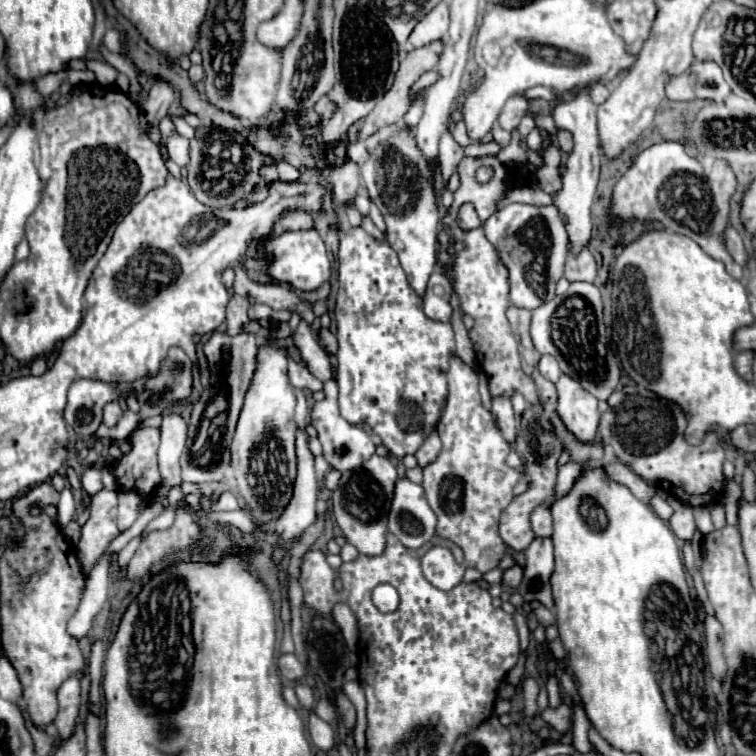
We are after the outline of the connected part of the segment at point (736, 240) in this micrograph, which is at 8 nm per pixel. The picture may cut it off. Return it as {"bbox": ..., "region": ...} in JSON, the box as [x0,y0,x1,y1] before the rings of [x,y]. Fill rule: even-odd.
{"bbox":[722,226,746,266],"region":[[[728,226],[728,228],[724,230],[724,234],[722,234],[722,240],[724,240],[726,250],[732,254],[732,258],[734,258],[740,266],[744,266],[744,264],[746,264],[746,250],[744,250],[744,244],[742,244],[742,236],[740,236],[732,226]]]}

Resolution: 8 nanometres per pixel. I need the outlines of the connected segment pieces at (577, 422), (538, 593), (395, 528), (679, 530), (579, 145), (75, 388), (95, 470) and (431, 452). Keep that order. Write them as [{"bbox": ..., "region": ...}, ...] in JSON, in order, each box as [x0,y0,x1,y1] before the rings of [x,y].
[{"bbox":[556,374,598,442],"region":[[[562,374],[556,382],[558,388],[558,414],[564,420],[566,428],[584,442],[592,442],[598,430],[598,400],[588,394],[580,382]]]},{"bbox":[518,538,554,608],"region":[[[536,538],[528,550],[524,552],[526,566],[524,578],[518,586],[518,594],[524,602],[540,602],[546,608],[552,608],[552,592],[550,592],[550,574],[554,570],[554,556],[552,556],[552,540],[550,538]]]},{"bbox":[388,478,436,548],"region":[[[402,478],[396,482],[388,530],[408,548],[420,548],[434,536],[436,514],[424,498],[420,484]]]},{"bbox":[668,498,696,540],"region":[[[668,498],[670,506],[674,508],[670,522],[670,528],[674,530],[674,534],[682,540],[692,540],[694,532],[696,532],[696,522],[694,522],[694,514],[692,514],[692,506],[688,506],[686,502],[678,500],[678,498]]]},{"bbox":[552,88,602,252],"region":[[[584,88],[584,90],[578,92],[578,96],[572,102],[558,104],[554,108],[552,116],[554,116],[556,128],[570,132],[572,138],[574,138],[574,150],[570,152],[570,156],[564,164],[564,174],[562,174],[564,188],[554,198],[554,204],[560,212],[564,212],[568,216],[566,230],[568,230],[570,242],[574,244],[574,252],[578,252],[580,248],[586,246],[586,242],[590,238],[590,230],[592,230],[590,206],[592,206],[596,184],[598,184],[598,178],[600,178],[602,148],[600,148],[600,138],[598,138],[598,128],[596,128],[596,104],[590,100],[588,88]]]},{"bbox":[64,380,116,438],"region":[[[76,380],[68,390],[68,404],[64,408],[66,424],[80,438],[90,438],[102,422],[102,406],[116,400],[116,388],[100,380]]]},{"bbox":[82,466,104,496],"region":[[[86,466],[84,472],[82,472],[82,488],[88,488],[88,496],[90,494],[96,494],[100,492],[104,486],[102,486],[102,472],[100,472],[100,466]]]},{"bbox":[414,430,440,466],"region":[[[434,430],[432,434],[426,436],[424,444],[422,444],[420,450],[414,454],[416,460],[418,460],[418,466],[426,466],[426,464],[430,464],[430,462],[438,456],[438,452],[440,452],[440,436],[438,436],[438,432]]]}]

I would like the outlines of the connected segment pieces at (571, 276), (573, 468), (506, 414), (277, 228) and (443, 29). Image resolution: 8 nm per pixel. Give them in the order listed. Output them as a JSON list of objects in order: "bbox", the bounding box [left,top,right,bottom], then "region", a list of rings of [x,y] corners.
[{"bbox":[564,244,596,282],"region":[[[568,244],[564,278],[568,282],[594,282],[596,280],[594,256],[588,250],[580,250],[580,254],[572,254],[572,244]]]},{"bbox":[556,462,582,496],"region":[[[574,462],[560,466],[558,482],[556,482],[556,494],[558,494],[558,496],[566,494],[566,492],[574,486],[576,478],[580,476],[580,472],[582,472],[582,466],[580,466],[580,464],[574,464]]]},{"bbox":[492,396,516,442],"region":[[[506,396],[492,398],[492,416],[494,416],[494,422],[500,428],[502,436],[508,442],[514,442],[514,438],[516,438],[516,418],[514,418],[510,398],[506,398]]]},{"bbox":[273,210,312,236],"region":[[[288,210],[288,214],[282,214],[273,227],[273,235],[278,236],[286,230],[306,230],[312,228],[312,216],[304,214],[302,210]]]},{"bbox":[410,2,448,48],"region":[[[440,2],[436,8],[432,8],[412,30],[410,42],[414,48],[420,48],[428,42],[440,40],[448,32],[448,4]]]}]

